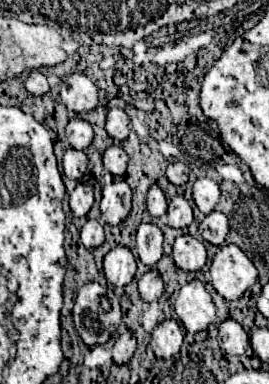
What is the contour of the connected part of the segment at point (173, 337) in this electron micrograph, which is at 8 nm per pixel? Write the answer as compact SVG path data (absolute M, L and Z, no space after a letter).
M164 319L154 331L152 331L152 349L154 349L154 355L160 357L160 359L168 359L172 355L176 355L182 347L182 331L180 331L180 325L174 321L174 319Z

